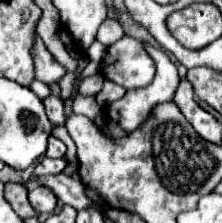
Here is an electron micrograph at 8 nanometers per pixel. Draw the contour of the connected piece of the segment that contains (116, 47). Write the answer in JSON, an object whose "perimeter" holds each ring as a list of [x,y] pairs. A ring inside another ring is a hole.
{"perimeter":[[[128,35],[108,47],[100,65],[100,75],[122,85],[126,91],[148,85],[154,79],[154,71],[154,61],[144,51],[140,41]]]}

